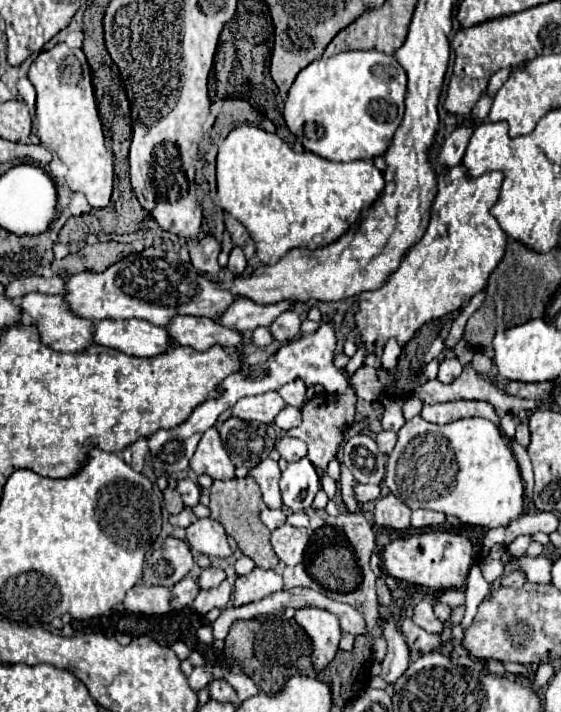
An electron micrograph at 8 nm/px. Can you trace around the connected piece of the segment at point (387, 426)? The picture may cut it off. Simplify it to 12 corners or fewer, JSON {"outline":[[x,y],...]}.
{"outline":[[385,400],[383,430],[399,432],[405,424],[401,400]]}

